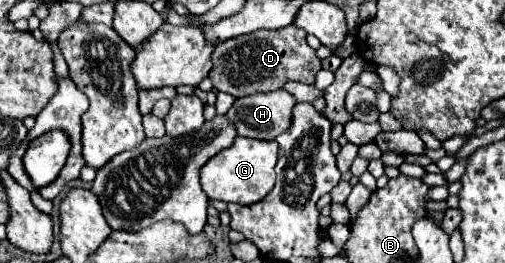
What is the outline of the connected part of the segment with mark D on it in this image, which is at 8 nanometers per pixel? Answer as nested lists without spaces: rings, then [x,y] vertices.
[[[285,26],[275,32],[255,32],[239,38],[225,40],[213,50],[213,68],[209,80],[219,92],[227,92],[235,98],[279,90],[285,82],[295,80],[301,84],[313,84],[315,74],[321,70],[321,60],[315,50],[305,42],[305,32],[295,26]]]

